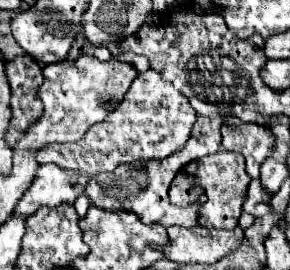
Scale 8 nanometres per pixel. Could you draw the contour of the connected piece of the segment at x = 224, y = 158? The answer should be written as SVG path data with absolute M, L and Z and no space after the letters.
M219 150L215 154L209 154L205 158L199 158L191 164L187 164L183 170L177 172L175 180L169 188L169 200L175 206L187 208L197 204L201 196L207 200L199 206L199 226L205 228L223 228L231 230L237 226L239 216L243 212L243 198L247 194L247 184L251 178L245 172L245 160L239 156L239 152L227 152Z

